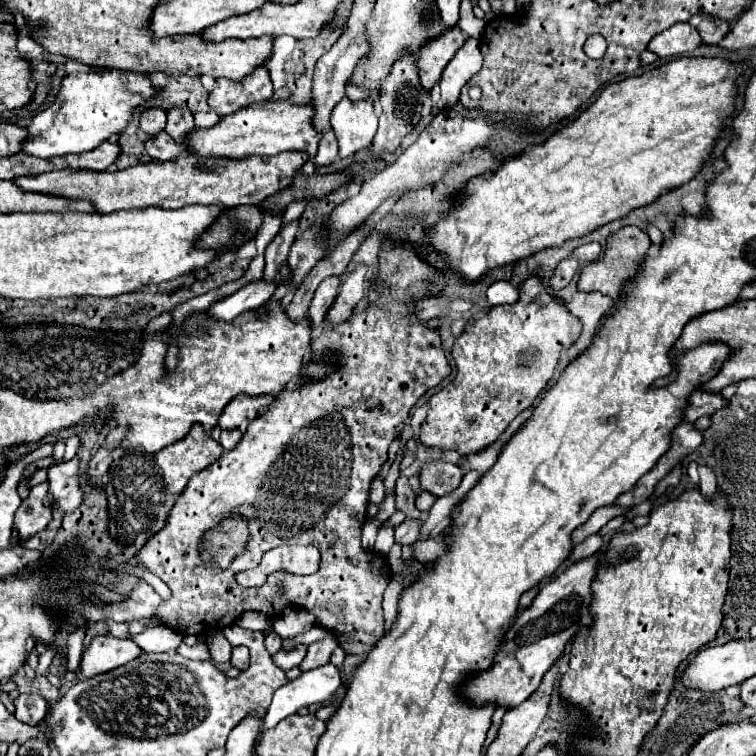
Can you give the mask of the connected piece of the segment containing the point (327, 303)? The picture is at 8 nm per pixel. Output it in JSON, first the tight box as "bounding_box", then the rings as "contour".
{"bounding_box":[307,277,341,325],"contour":[[[327,277],[319,283],[315,295],[313,295],[313,301],[311,301],[311,307],[307,311],[307,317],[311,319],[313,325],[317,323],[323,323],[323,317],[327,315],[329,307],[333,305],[337,293],[339,293],[339,285],[341,285],[341,277]]]}

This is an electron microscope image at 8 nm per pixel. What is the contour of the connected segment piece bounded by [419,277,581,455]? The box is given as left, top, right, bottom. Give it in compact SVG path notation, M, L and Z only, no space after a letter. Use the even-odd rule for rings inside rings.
M529 277L521 287L517 303L491 307L487 317L477 319L475 325L467 327L465 333L455 339L451 355L457 365L457 377L429 399L429 411L425 421L421 423L419 443L427 447L439 447L441 451L453 449L459 455L479 453L491 443L495 443L499 435L507 429L507 425L515 419L515 415L533 405L537 395L553 379L561 351L573 345L579 339L579 335L581 335L581 321L573 317L561 301L553 299L545 291L539 277Z

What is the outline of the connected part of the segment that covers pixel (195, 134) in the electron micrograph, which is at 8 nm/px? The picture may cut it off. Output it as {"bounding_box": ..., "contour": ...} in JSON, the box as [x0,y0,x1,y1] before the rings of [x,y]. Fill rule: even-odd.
{"bounding_box":[187,99,319,175],"contour":[[[289,99],[279,101],[267,101],[257,107],[241,109],[233,115],[223,117],[215,127],[211,129],[195,129],[187,139],[193,143],[193,155],[201,159],[243,159],[247,155],[279,155],[283,151],[307,151],[309,161],[303,165],[303,173],[311,175],[315,173],[313,157],[319,143],[319,131],[311,125],[315,115],[315,107],[311,103],[295,105]]]}

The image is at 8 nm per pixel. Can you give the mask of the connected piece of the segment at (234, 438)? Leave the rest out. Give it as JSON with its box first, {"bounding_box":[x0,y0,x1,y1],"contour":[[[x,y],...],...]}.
{"bounding_box":[219,429,241,451],"contour":[[[225,429],[225,431],[221,431],[219,443],[223,445],[225,451],[231,451],[239,443],[239,439],[241,439],[241,431],[239,429]]]}

